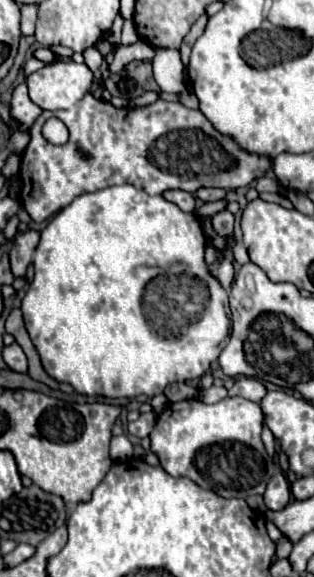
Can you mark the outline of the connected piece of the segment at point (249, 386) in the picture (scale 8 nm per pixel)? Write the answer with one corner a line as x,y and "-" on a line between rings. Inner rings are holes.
237,377
231,393
239,395
239,397
245,397
249,401
261,401
265,397
267,389
253,377

